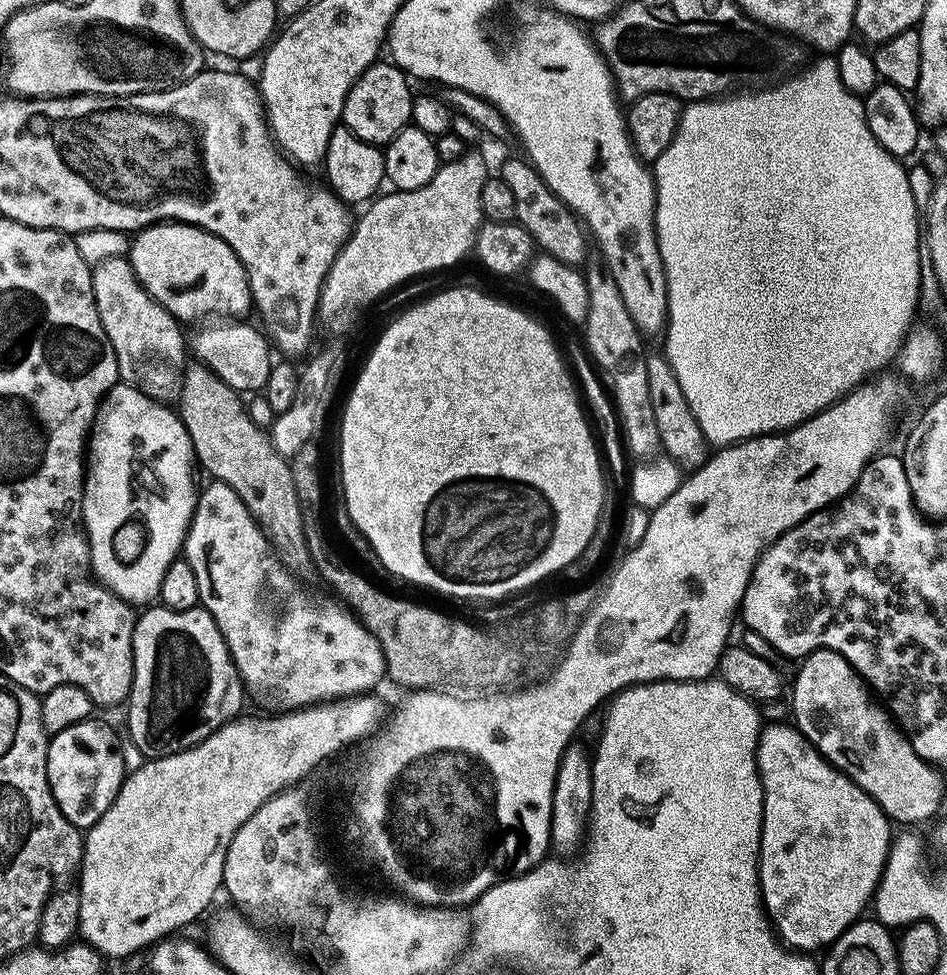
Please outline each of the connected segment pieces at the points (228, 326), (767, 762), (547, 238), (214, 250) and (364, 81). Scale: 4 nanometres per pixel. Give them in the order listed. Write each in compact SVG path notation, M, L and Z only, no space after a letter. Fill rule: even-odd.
M208 322L190 336L190 352L197 356L216 380L226 382L236 392L259 393L266 386L274 363L273 345L263 331L248 322ZM208 324L208 325L207 325ZM269 344L269 345L268 345Z
M765 723L760 730L760 740L756 743L756 770L760 774L760 785L764 791L764 821L760 835L760 859L758 861L760 898L764 902L765 913L777 937L789 949L797 948L800 952L812 952L815 948L827 949L850 925L861 919L863 912L860 911L867 904L869 907L880 883L880 875L884 872L884 866L888 862L888 853L894 843L894 831L892 832L893 825L882 806L866 790L856 785L844 772L840 772L826 760L797 727L791 723L788 724Z
M527 159L508 160L501 166L498 178L510 186L516 206L515 222L525 228L533 239L535 247L543 255L558 258L558 262L580 266L585 263L584 255L590 246L586 228L571 208L565 206L546 186L538 170ZM585 236L585 237L584 237ZM584 260L584 261L583 261Z
M165 222L141 228L131 237L126 259L140 285L181 322L244 318L253 311L248 275L238 254L222 238L192 224Z
M392 62L387 63L371 64L357 78L346 94L346 102L340 115L343 127L349 128L355 136L362 138L362 142L377 146L386 146L401 130L409 127L412 118L414 91L408 85L409 77L403 68L396 67Z

